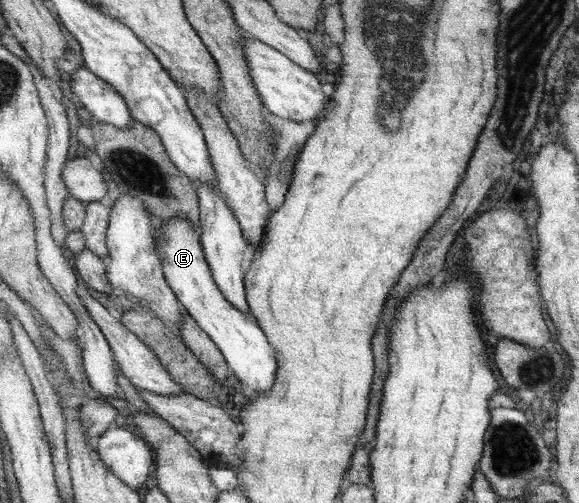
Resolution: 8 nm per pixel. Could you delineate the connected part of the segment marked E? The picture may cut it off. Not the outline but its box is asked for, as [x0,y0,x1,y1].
[156,217,279,393]

